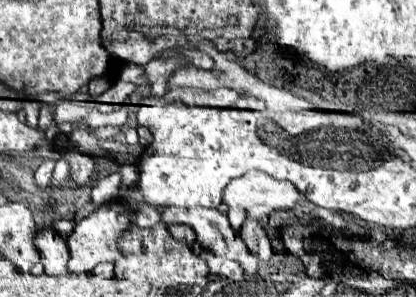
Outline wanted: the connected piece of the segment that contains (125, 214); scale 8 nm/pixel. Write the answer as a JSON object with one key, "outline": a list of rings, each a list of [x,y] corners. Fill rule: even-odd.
{"outline":[[[115,199],[107,205],[97,207],[89,217],[77,221],[75,231],[67,239],[69,255],[71,255],[67,261],[67,269],[73,273],[87,273],[99,263],[117,261],[121,257],[121,251],[117,247],[117,239],[119,239],[121,231],[129,229],[129,225],[131,225],[131,211],[133,211],[133,207],[129,203]]]}

